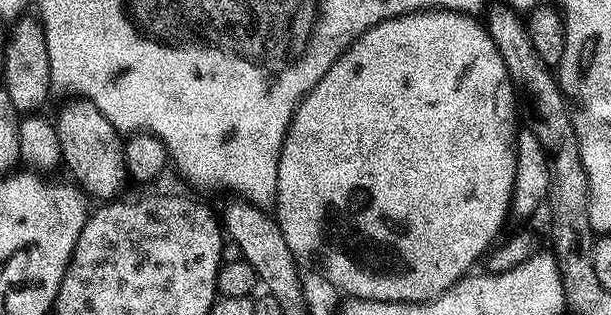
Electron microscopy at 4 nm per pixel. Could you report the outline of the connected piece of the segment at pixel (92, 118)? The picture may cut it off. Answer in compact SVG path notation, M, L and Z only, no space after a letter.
M81 98L73 101L74 105L63 114L59 120L56 120L58 129L58 137L60 138L60 150L62 151L62 164L64 168L74 175L73 183L87 197L102 200L98 202L110 202L115 199L114 196L128 181L128 173L126 170L126 149L124 147L123 137L117 128L112 126L112 122L108 122L108 118L104 118L104 114L95 104Z

